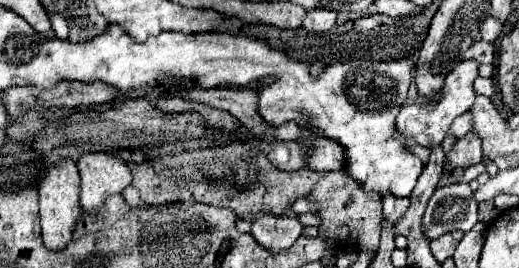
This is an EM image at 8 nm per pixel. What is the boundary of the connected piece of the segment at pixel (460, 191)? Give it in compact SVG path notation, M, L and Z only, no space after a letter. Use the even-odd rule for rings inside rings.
M454 184L454 186L446 186L446 188L438 188L426 208L424 214L424 234L428 238L440 238L442 234L454 232L454 230L462 230L462 232L470 232L474 228L474 224L478 222L478 204L474 202L474 192L470 188L470 184Z

